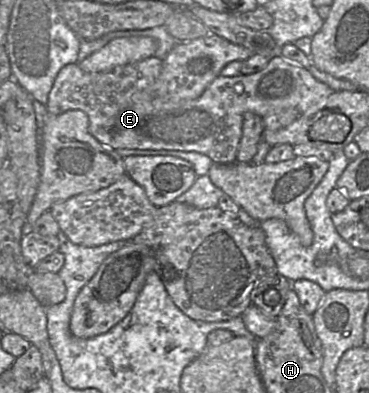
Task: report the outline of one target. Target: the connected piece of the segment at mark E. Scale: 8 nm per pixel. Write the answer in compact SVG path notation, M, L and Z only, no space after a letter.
M277 54L257 73L233 77L219 75L198 98L165 103L163 108L154 108L151 103L152 85L158 79L162 67L163 59L155 56L103 72L86 72L77 63L68 64L55 78L46 104L47 112L59 115L68 110L82 110L88 115L91 135L113 149L194 151L207 155L214 163L231 164L237 161L245 112L253 112L264 118L286 108L296 108L300 115L312 116L324 108L328 97L333 93L328 85L318 81L308 69Z

